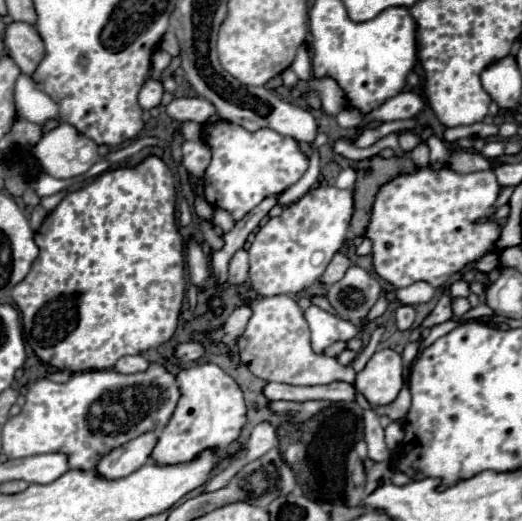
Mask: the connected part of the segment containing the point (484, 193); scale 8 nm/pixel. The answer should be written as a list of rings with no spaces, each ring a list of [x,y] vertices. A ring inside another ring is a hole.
[[[431,167],[417,169],[415,173],[403,173],[395,179],[387,181],[375,195],[371,219],[365,231],[365,237],[371,239],[373,249],[373,269],[375,273],[391,283],[393,287],[409,287],[417,281],[427,281],[429,285],[443,287],[451,275],[459,273],[469,263],[477,263],[481,257],[493,251],[501,237],[501,225],[497,221],[477,223],[477,219],[493,217],[495,203],[501,193],[501,185],[493,171],[475,171],[475,173],[457,173],[449,167],[441,167],[439,171]]]

